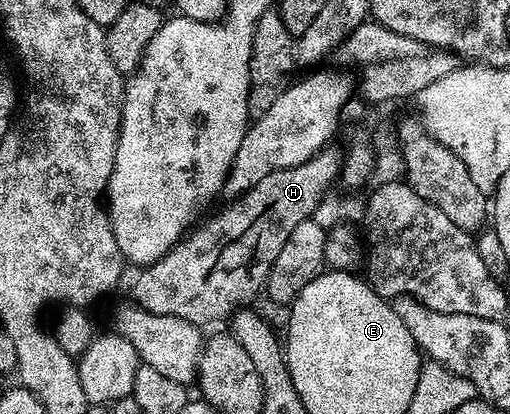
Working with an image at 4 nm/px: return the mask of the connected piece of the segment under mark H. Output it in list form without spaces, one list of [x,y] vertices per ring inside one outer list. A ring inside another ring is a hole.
[[[327,146],[300,166],[276,170],[268,174],[268,178],[260,178],[260,182],[256,182],[256,186],[252,186],[245,194],[231,199],[230,205],[223,212],[216,213],[202,225],[199,223],[189,235],[170,249],[168,255],[154,264],[145,265],[139,271],[142,273],[134,280],[133,303],[152,314],[184,318],[184,322],[199,326],[207,326],[213,320],[225,321],[235,310],[249,305],[250,299],[265,289],[272,262],[276,262],[276,257],[284,247],[284,242],[288,242],[292,230],[296,230],[300,222],[311,219],[318,209],[318,203],[326,199],[331,191],[330,183],[339,177],[343,159],[341,151],[337,152],[334,146]]]

